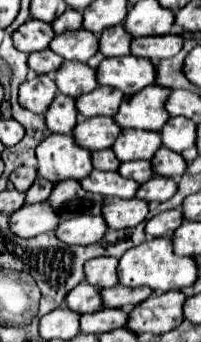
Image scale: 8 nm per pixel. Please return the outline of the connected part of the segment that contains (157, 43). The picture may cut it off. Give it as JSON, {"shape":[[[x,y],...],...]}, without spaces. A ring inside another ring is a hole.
{"shape":[[[162,35],[162,37],[136,37],[132,41],[132,55],[146,57],[152,61],[160,61],[166,57],[174,57],[184,45],[182,35]]]}

